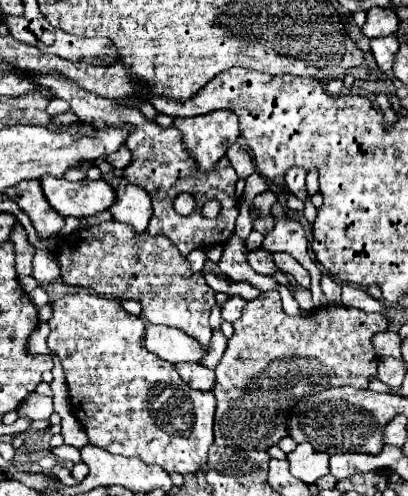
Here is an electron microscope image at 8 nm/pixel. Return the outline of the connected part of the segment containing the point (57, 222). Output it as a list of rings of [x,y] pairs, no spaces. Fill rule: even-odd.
[[[24,181],[18,183],[16,187],[10,187],[6,191],[6,195],[18,203],[18,207],[30,217],[36,235],[40,239],[48,239],[54,237],[62,231],[64,227],[64,217],[58,215],[50,203],[46,201],[40,181]]]

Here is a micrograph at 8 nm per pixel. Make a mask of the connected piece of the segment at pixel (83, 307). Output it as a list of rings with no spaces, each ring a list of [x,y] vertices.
[[[76,293],[52,303],[52,317],[48,325],[48,347],[62,363],[72,415],[80,421],[92,445],[114,455],[138,457],[148,465],[164,467],[166,473],[180,475],[194,473],[208,461],[208,449],[214,443],[212,421],[216,399],[210,391],[196,391],[188,387],[172,363],[152,355],[144,347],[142,317],[126,313],[118,299],[108,299],[94,293]]]

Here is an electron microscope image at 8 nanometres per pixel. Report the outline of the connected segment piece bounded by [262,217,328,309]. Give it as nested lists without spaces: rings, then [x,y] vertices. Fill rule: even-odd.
[[[288,217],[288,219],[276,219],[276,225],[274,229],[266,235],[264,243],[262,243],[262,249],[266,251],[284,251],[284,253],[290,253],[298,263],[302,263],[306,267],[306,271],[310,273],[312,277],[312,283],[310,283],[310,293],[312,293],[312,303],[316,309],[320,307],[326,307],[328,301],[326,301],[326,295],[322,293],[320,289],[320,279],[322,279],[322,271],[318,269],[318,265],[310,259],[308,255],[308,249],[306,249],[306,235],[304,235],[304,229],[302,225],[294,219],[294,217]]]

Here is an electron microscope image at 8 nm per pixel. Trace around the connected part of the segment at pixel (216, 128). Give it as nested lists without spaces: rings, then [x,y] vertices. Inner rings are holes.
[[[214,111],[214,113],[198,115],[198,117],[176,117],[174,127],[182,133],[184,149],[192,155],[192,159],[196,161],[196,167],[200,167],[200,171],[212,171],[212,167],[216,167],[220,157],[226,153],[226,149],[232,143],[236,143],[238,135],[240,135],[238,121],[232,111]]]

